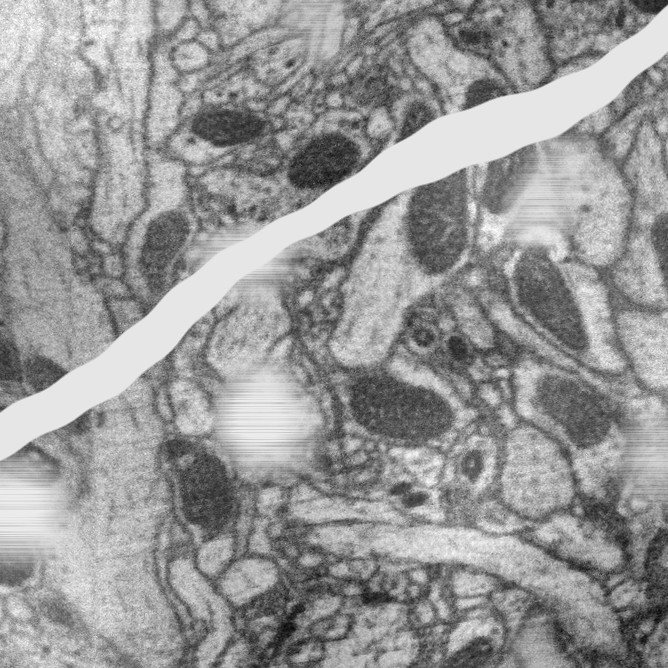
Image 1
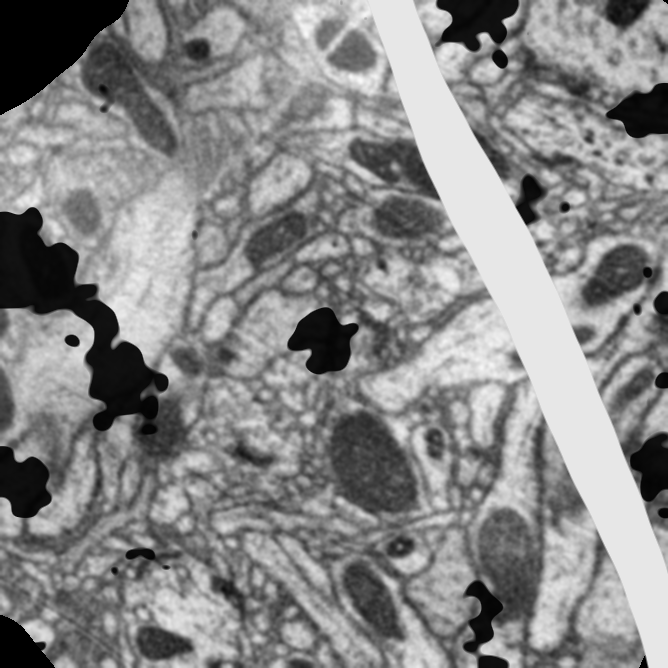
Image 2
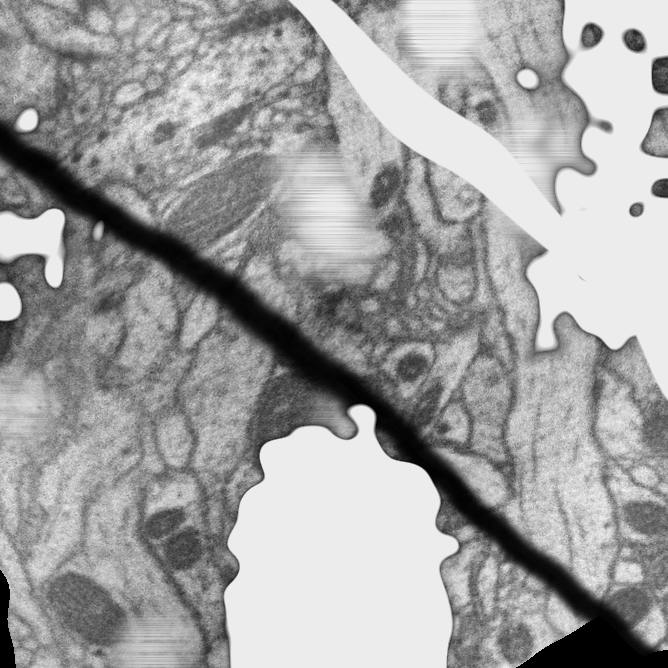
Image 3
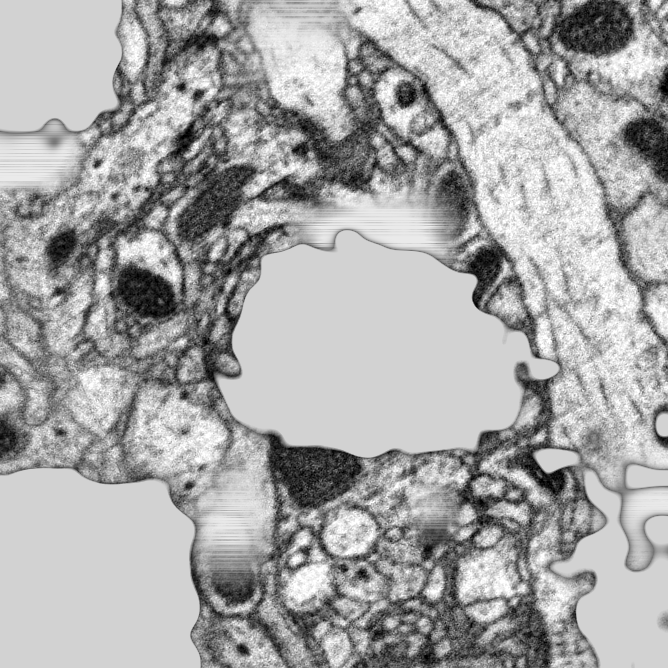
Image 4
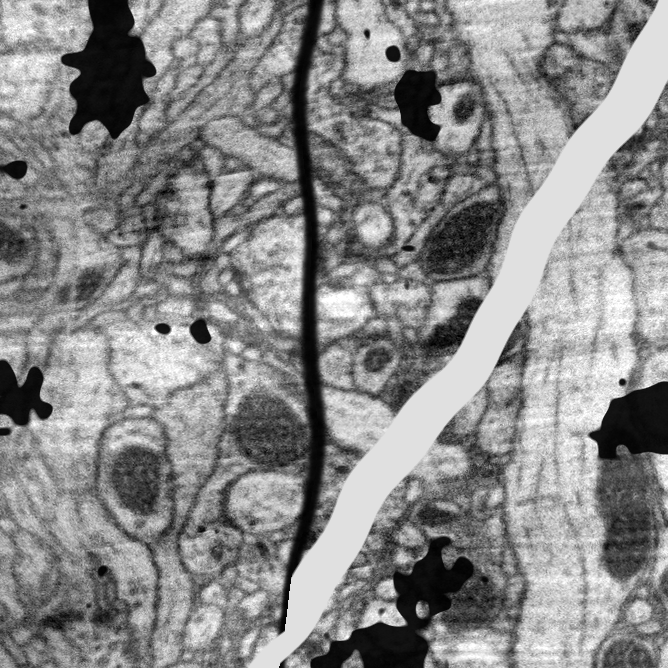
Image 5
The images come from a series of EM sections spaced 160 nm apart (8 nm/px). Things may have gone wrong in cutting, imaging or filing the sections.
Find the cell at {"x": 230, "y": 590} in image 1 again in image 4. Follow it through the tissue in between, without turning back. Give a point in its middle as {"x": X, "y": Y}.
{"x": 351, "y": 531}

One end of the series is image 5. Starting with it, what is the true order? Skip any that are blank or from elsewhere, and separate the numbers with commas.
5, 4, 3, 2, 1

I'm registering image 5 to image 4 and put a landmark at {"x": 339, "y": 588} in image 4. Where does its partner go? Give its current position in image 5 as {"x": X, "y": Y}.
{"x": 236, "y": 558}

